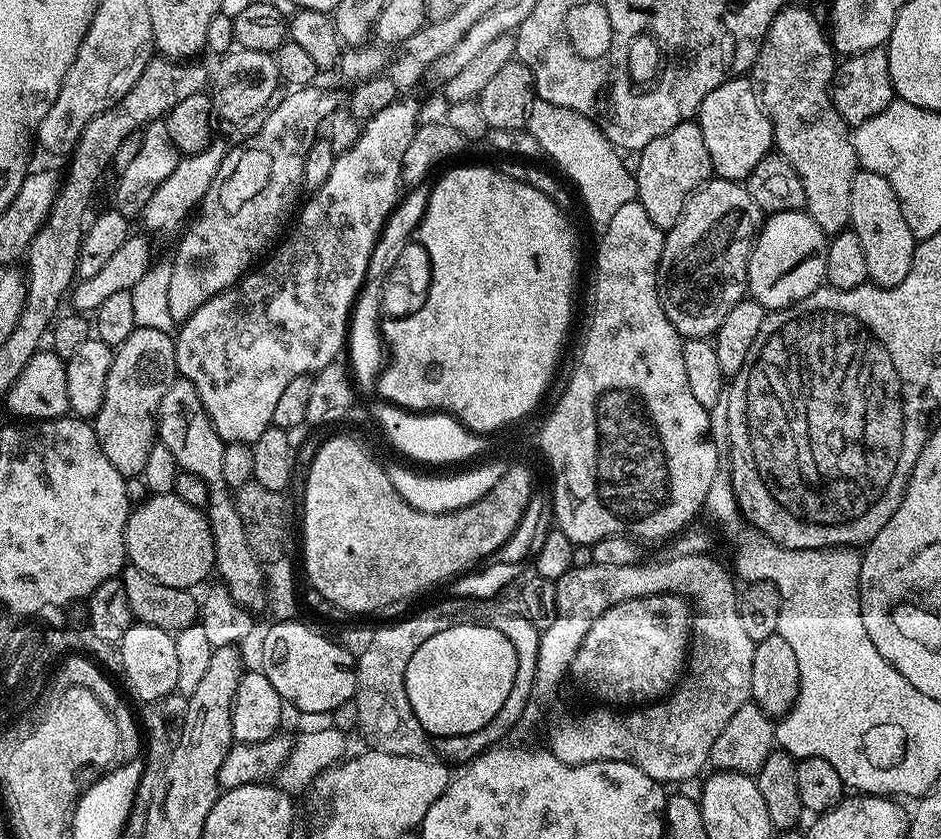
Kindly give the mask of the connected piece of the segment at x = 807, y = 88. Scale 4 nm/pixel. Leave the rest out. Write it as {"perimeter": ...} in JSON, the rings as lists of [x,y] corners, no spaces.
{"perimeter":[[[792,2],[787,8],[777,12],[776,17],[770,22],[768,35],[765,36],[764,44],[756,56],[756,62],[750,69],[750,76],[758,89],[764,113],[772,124],[775,151],[791,162],[798,178],[802,178],[802,186],[806,186],[806,211],[826,234],[843,232],[849,227],[852,218],[850,194],[858,171],[850,126],[832,105],[830,89],[832,75],[836,73],[837,67],[837,53],[825,29],[824,32],[820,29],[815,14],[810,9],[799,8],[796,2]]]}

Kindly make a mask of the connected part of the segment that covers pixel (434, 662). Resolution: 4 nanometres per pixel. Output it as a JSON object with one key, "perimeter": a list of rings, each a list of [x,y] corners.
{"perimeter":[[[454,625],[418,647],[410,658],[405,674],[405,692],[422,724],[432,738],[465,736],[474,730],[484,730],[490,718],[500,715],[506,697],[512,693],[514,674],[517,673],[518,654],[510,646],[509,638],[488,625]]]}

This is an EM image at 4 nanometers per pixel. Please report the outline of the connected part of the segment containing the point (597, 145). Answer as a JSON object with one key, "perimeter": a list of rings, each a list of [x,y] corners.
{"perimeter":[[[536,98],[529,106],[526,128],[530,134],[538,138],[543,155],[547,159],[552,159],[576,183],[576,188],[584,199],[584,208],[588,211],[596,230],[604,229],[619,208],[626,206],[626,202],[636,199],[636,178],[633,169],[629,165],[628,168],[624,165],[625,157],[606,139],[600,127],[592,120],[587,120],[574,110],[566,110],[562,106],[554,106],[550,102]]]}

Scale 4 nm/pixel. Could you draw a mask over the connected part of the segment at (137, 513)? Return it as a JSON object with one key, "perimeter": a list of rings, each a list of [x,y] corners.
{"perimeter":[[[167,492],[161,496],[149,495],[147,499],[142,501],[137,508],[135,505],[128,514],[126,530],[124,531],[124,551],[126,553],[127,563],[133,568],[142,570],[142,574],[146,574],[150,579],[162,582],[162,586],[174,586],[175,588],[187,588],[189,590],[195,589],[195,584],[200,584],[208,575],[210,577],[213,575],[216,566],[216,559],[214,558],[214,538],[210,534],[207,515],[201,509],[190,506],[187,502],[182,502],[182,498],[173,496],[171,492]]]}

